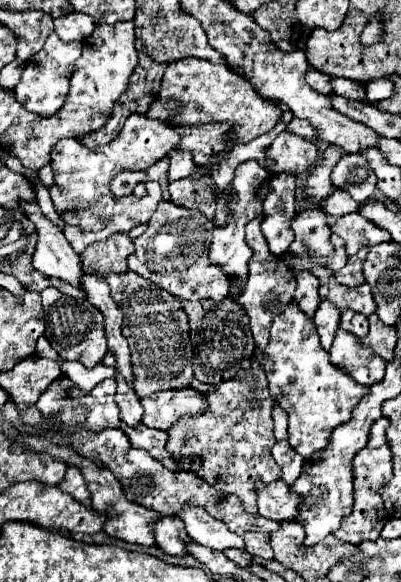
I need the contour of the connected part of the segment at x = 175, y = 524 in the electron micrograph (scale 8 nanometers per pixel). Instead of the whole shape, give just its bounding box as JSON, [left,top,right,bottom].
[155,517,189,557]

